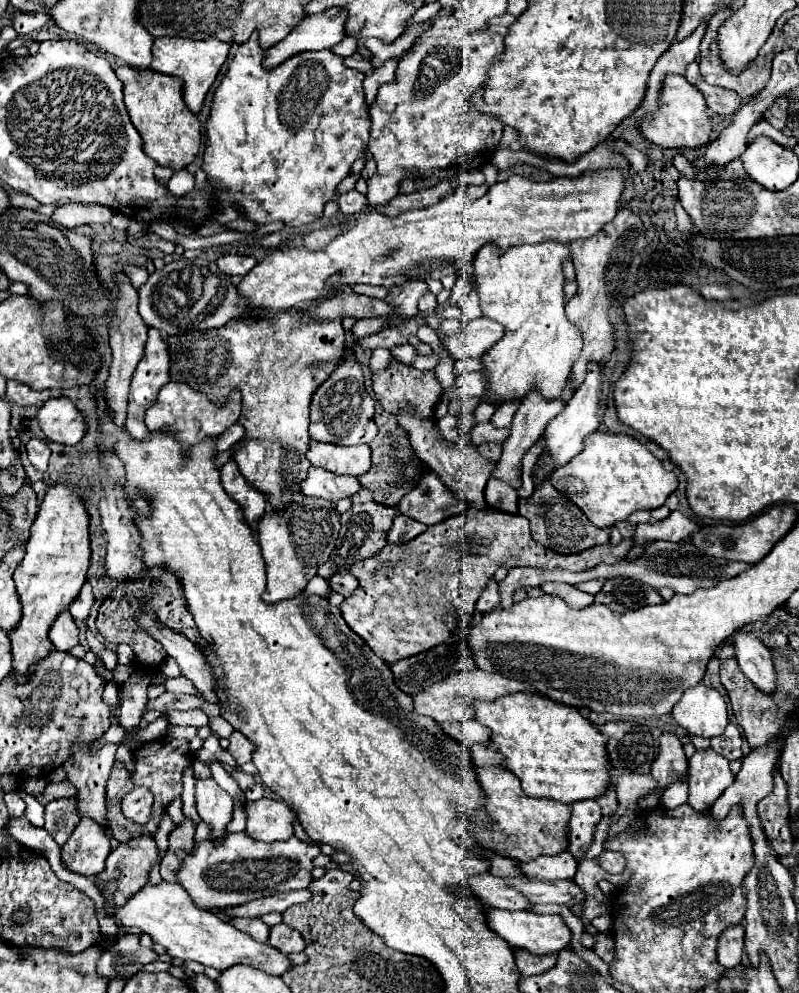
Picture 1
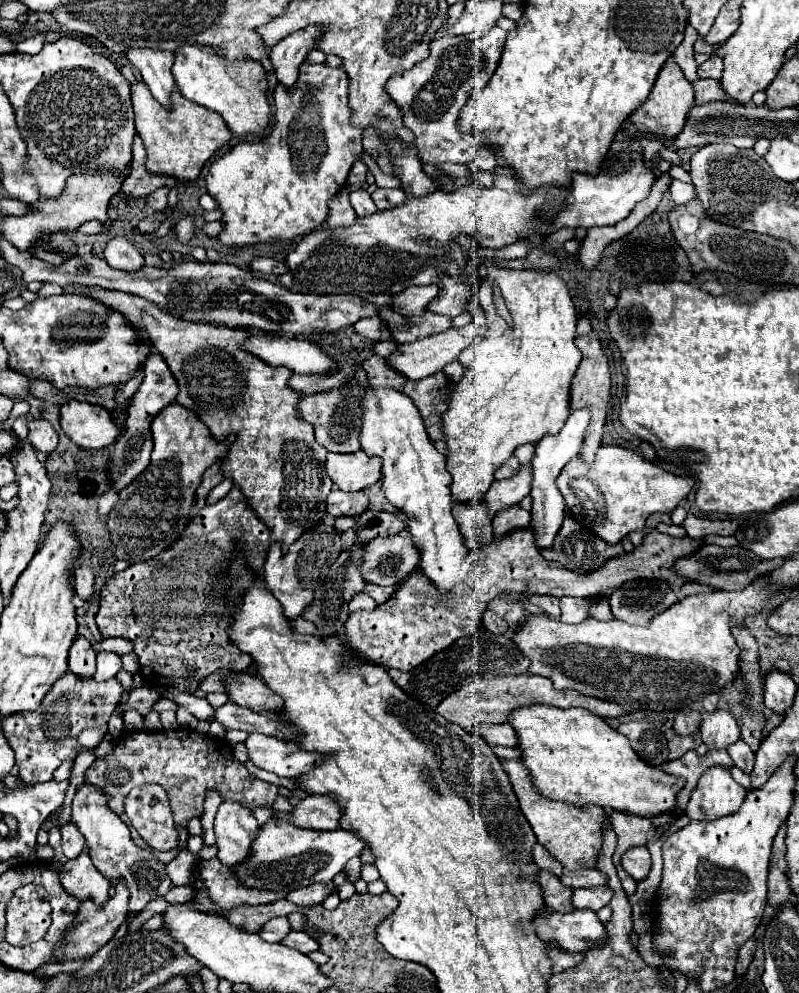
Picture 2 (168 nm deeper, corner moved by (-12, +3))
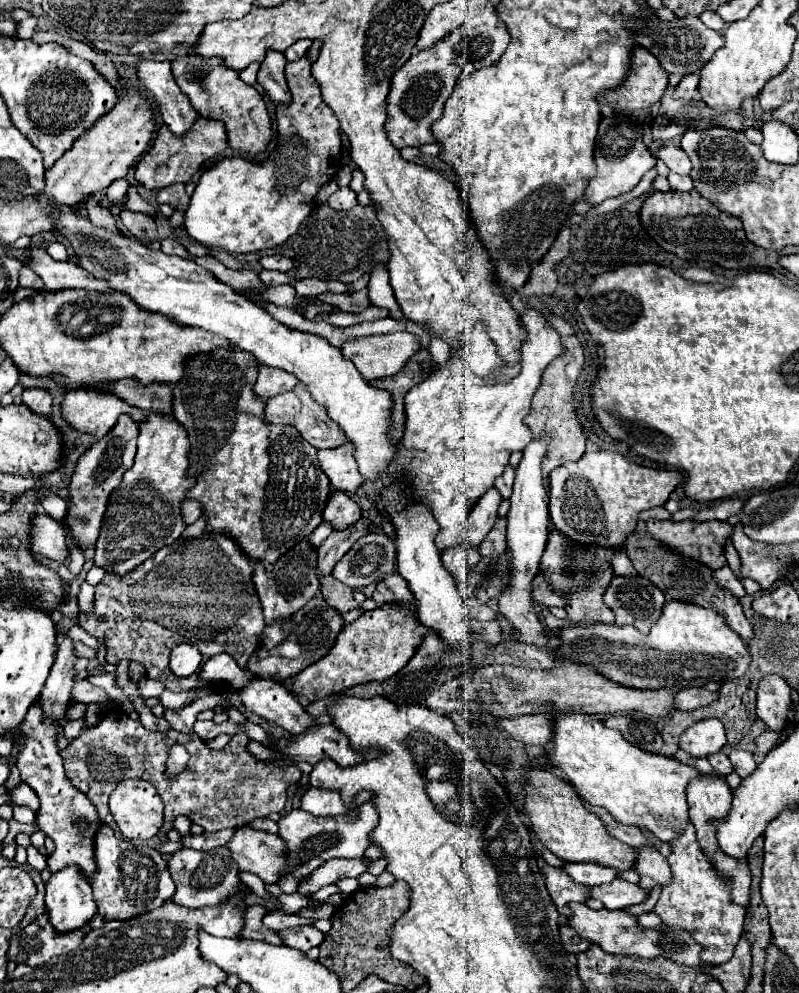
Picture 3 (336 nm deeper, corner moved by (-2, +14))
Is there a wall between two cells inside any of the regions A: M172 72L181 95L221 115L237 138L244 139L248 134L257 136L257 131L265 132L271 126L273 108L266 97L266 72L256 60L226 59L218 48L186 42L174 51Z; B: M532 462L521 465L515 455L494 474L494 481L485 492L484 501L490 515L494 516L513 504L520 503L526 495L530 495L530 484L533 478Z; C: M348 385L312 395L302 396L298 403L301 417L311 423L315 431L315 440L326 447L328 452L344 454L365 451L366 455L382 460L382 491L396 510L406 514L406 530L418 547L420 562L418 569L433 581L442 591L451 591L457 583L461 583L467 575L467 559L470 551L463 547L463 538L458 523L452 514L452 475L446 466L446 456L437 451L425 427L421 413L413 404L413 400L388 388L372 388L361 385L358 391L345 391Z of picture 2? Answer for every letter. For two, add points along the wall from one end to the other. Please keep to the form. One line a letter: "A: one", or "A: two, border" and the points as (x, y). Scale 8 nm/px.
A: one
B: two, border (520, 464), (514, 473), (494, 480)
C: two, border (360, 387), (362, 390), (362, 411), (359, 442), (362, 449)

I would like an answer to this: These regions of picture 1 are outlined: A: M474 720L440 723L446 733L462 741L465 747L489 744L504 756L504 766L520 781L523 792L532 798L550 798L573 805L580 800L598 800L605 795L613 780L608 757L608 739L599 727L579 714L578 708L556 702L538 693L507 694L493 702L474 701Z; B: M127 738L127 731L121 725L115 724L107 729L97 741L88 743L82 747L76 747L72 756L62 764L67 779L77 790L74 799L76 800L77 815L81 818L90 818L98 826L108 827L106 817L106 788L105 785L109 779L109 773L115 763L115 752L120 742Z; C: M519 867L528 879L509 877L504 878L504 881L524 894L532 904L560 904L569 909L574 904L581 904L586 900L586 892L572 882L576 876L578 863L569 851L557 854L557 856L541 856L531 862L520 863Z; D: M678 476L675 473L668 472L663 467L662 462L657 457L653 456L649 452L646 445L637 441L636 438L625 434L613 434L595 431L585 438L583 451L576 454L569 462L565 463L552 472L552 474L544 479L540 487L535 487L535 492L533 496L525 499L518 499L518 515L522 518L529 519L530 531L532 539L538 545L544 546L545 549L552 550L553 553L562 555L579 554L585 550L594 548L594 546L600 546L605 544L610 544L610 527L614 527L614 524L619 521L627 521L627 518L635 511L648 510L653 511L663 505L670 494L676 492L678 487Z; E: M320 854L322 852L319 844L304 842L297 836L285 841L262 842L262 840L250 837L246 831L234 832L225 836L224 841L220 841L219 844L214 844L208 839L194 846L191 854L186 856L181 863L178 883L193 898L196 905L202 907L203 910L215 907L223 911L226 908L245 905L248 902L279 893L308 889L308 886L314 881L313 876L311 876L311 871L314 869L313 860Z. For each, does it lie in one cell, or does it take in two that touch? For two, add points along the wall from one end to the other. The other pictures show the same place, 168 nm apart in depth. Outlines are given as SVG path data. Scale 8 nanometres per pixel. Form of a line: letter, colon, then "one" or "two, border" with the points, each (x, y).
A: two, border (474, 719), (484, 724), (490, 730), (489, 743)
B: two, border (91, 743), (89, 749), (92, 752), (108, 743), (119, 744)
C: two, border (528, 879), (550, 880), (571, 880)
D: two, border (547, 478), (594, 525), (601, 528), (609, 528)
E: one

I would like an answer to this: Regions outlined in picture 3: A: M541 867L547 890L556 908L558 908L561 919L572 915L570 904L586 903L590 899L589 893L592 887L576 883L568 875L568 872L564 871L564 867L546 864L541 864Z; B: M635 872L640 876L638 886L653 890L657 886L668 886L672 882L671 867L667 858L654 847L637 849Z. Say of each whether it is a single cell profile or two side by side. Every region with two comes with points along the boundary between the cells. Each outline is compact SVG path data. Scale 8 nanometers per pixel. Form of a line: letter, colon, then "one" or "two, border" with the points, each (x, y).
A: one
B: one

